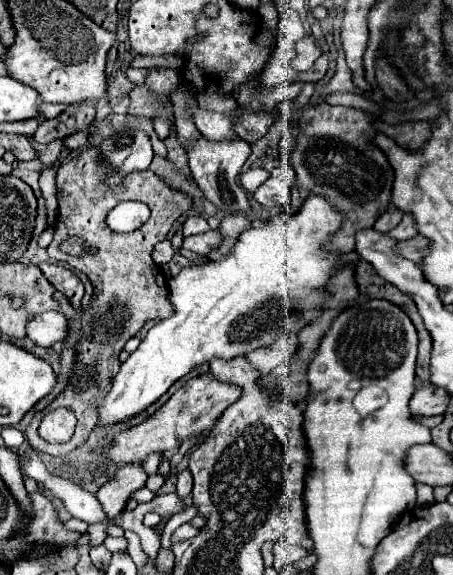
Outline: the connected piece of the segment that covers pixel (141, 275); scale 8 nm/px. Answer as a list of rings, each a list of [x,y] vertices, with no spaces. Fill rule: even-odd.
[[[85,148],[79,156],[61,164],[59,172],[57,172],[59,222],[55,226],[57,228],[55,238],[53,238],[51,246],[47,248],[47,254],[55,260],[65,260],[75,270],[87,274],[95,292],[91,298],[91,306],[89,306],[89,310],[85,310],[83,320],[81,320],[83,334],[87,338],[77,344],[79,364],[75,368],[75,374],[73,374],[67,390],[53,404],[49,404],[45,412],[37,414],[25,430],[31,448],[51,454],[53,458],[67,456],[71,450],[81,446],[87,440],[89,432],[95,428],[95,424],[99,420],[99,402],[111,390],[111,382],[119,372],[119,352],[123,350],[127,340],[133,338],[147,320],[163,320],[163,318],[171,316],[173,308],[167,300],[167,292],[169,292],[167,280],[165,280],[161,266],[157,266],[153,262],[151,250],[157,242],[167,238],[171,224],[181,214],[185,214],[191,204],[191,200],[185,194],[175,192],[169,186],[165,186],[151,170],[143,170],[143,172],[135,172],[135,174],[127,176],[123,186],[117,190],[105,190],[99,174],[103,174],[103,168],[99,164],[99,154],[95,152],[95,148]],[[125,198],[147,202],[147,206],[151,208],[151,216],[143,228],[139,228],[135,232],[119,234],[119,232],[113,232],[105,224],[105,216]],[[71,236],[79,236],[83,240],[83,248],[85,248],[83,256],[71,256],[59,248],[61,242],[65,242]],[[91,246],[97,248],[97,254],[89,252]],[[57,408],[73,410],[73,414],[77,418],[77,426],[75,426],[75,434],[71,436],[69,442],[49,444],[39,436],[39,424],[41,424],[43,414],[57,410]]]

